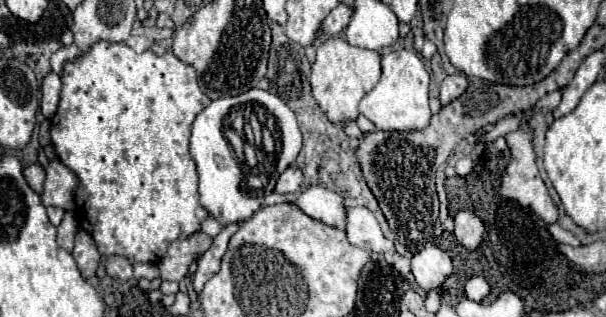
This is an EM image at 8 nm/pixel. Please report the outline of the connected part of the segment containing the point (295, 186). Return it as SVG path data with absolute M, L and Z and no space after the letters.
M291 164L277 180L277 192L299 192L303 186L303 172L295 164Z

